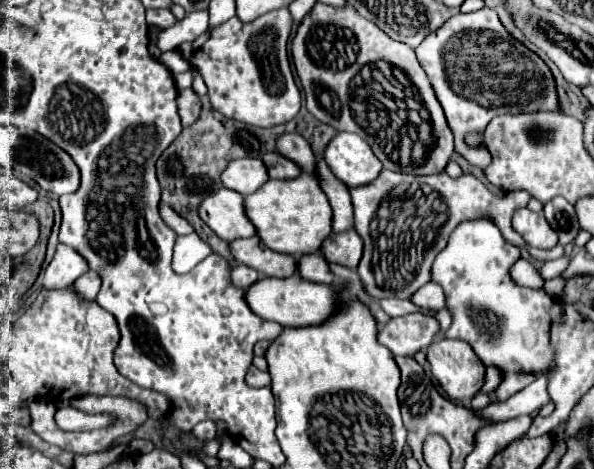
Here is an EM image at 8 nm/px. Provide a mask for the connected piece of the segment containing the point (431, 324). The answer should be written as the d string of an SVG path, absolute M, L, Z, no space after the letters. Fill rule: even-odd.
M411 312L399 318L391 318L379 332L379 344L387 346L393 356L415 356L419 350L427 350L439 332L439 322L433 316Z

